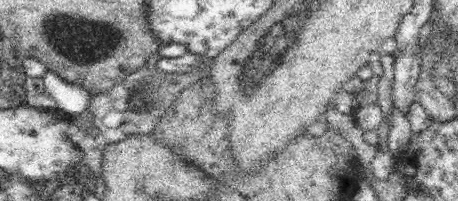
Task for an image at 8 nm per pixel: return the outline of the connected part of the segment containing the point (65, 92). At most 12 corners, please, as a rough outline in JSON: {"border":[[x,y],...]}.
{"border":[[47,71],[46,91],[57,113],[73,117],[89,105],[91,95]]}

